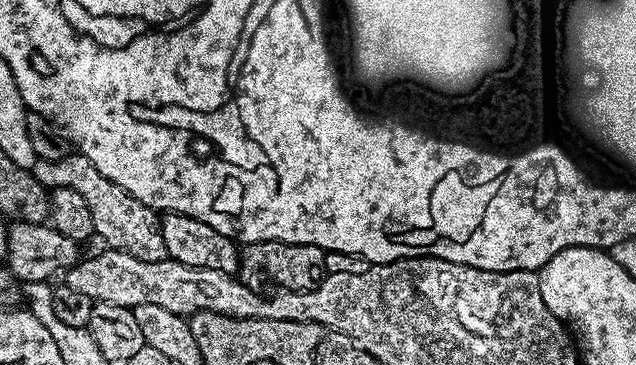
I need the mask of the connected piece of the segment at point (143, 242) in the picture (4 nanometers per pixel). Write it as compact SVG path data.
M69 154L61 160L37 160L30 170L43 188L78 190L78 194L86 198L86 206L90 206L95 235L101 236L107 247L117 248L126 254L134 254L134 258L142 258L142 262L168 259L166 242L162 242L161 217L156 209L146 206L141 200L122 190L122 186L110 182L110 178L102 175L85 156Z

